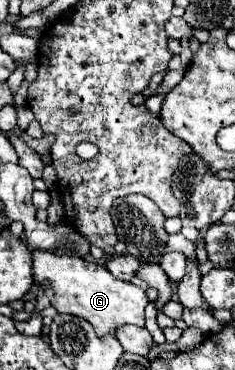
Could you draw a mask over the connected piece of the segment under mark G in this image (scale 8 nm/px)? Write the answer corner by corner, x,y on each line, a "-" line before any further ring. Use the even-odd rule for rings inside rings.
33,251
33,283
47,283
55,293
51,305
59,313
83,317
101,337
107,333
115,333
115,327
123,323
145,325
145,307
149,303
145,291
131,281
113,277
101,263
93,263
77,255
57,257
51,251

